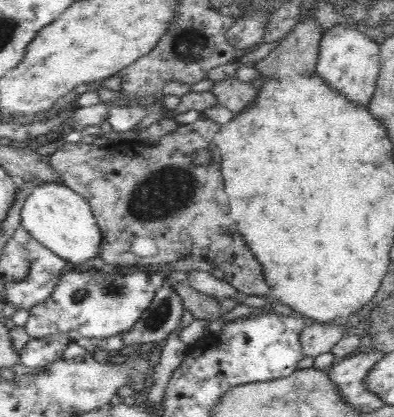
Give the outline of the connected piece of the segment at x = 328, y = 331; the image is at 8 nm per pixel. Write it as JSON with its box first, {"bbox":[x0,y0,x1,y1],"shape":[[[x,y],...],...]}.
{"bbox":[300,323,347,356],"shape":[[[308,323],[302,330],[300,341],[304,356],[319,356],[331,352],[332,348],[347,333],[343,326],[333,323]]]}

